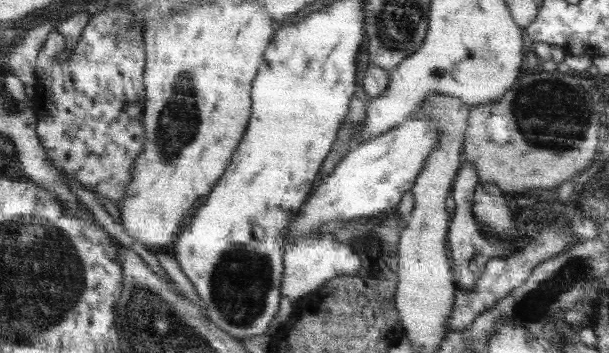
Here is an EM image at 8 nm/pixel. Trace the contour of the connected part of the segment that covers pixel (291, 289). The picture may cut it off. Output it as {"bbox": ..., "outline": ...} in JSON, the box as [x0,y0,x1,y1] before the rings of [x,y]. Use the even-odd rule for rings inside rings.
{"bbox":[281,236,361,302],"outline":[[[331,236],[297,240],[291,248],[285,248],[285,268],[281,276],[281,292],[289,302],[297,302],[315,294],[325,282],[335,276],[353,276],[361,268],[361,260],[351,252],[349,246],[335,242]]]}

